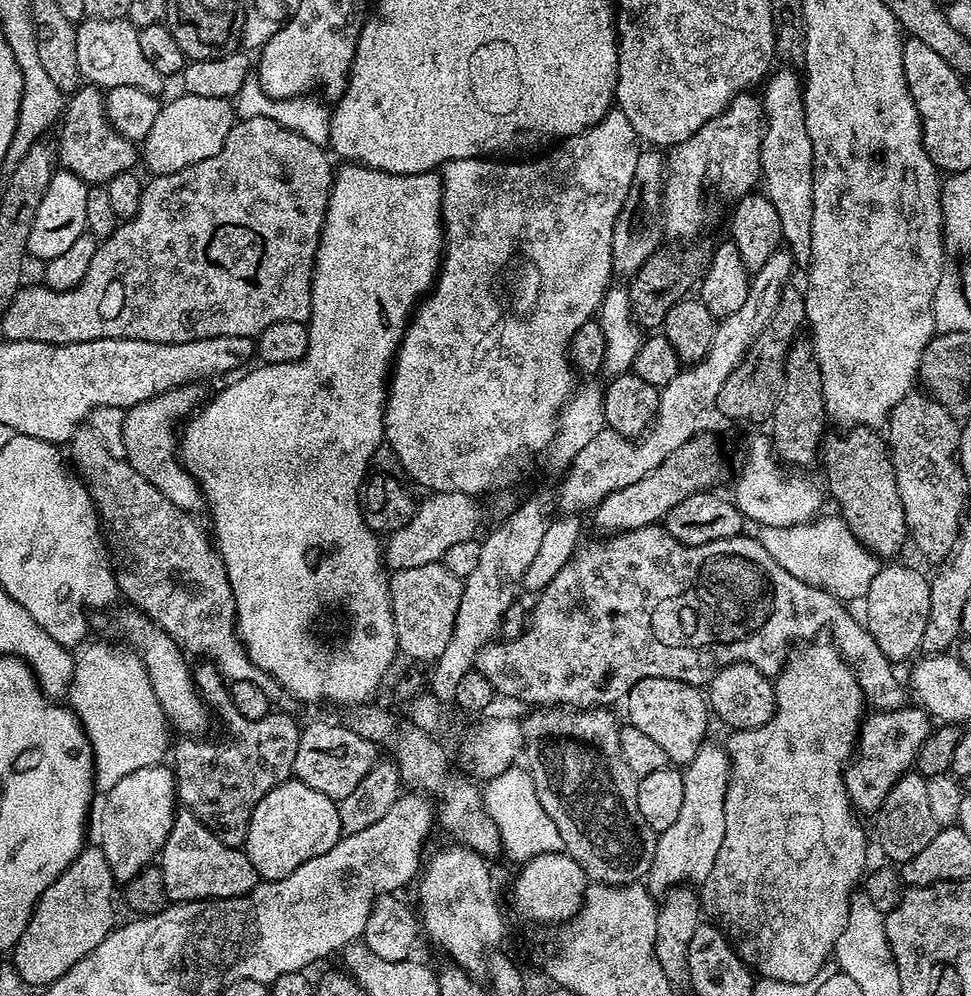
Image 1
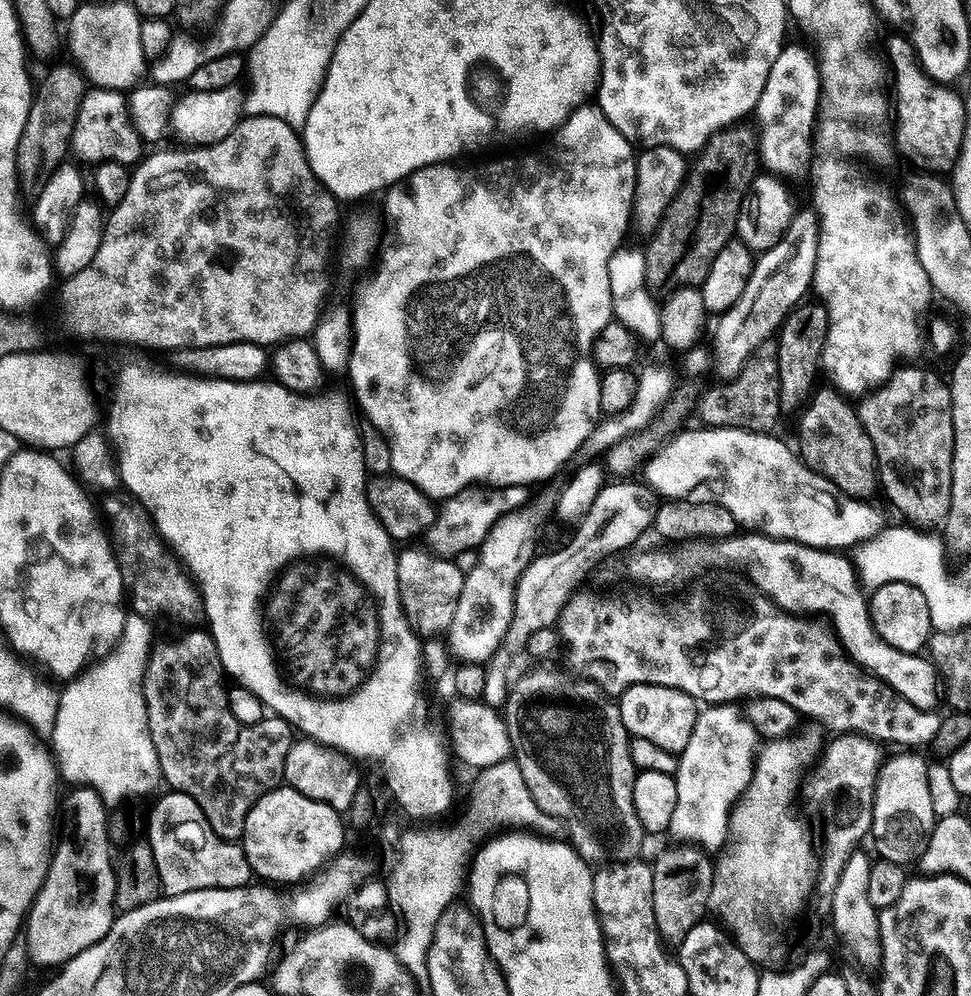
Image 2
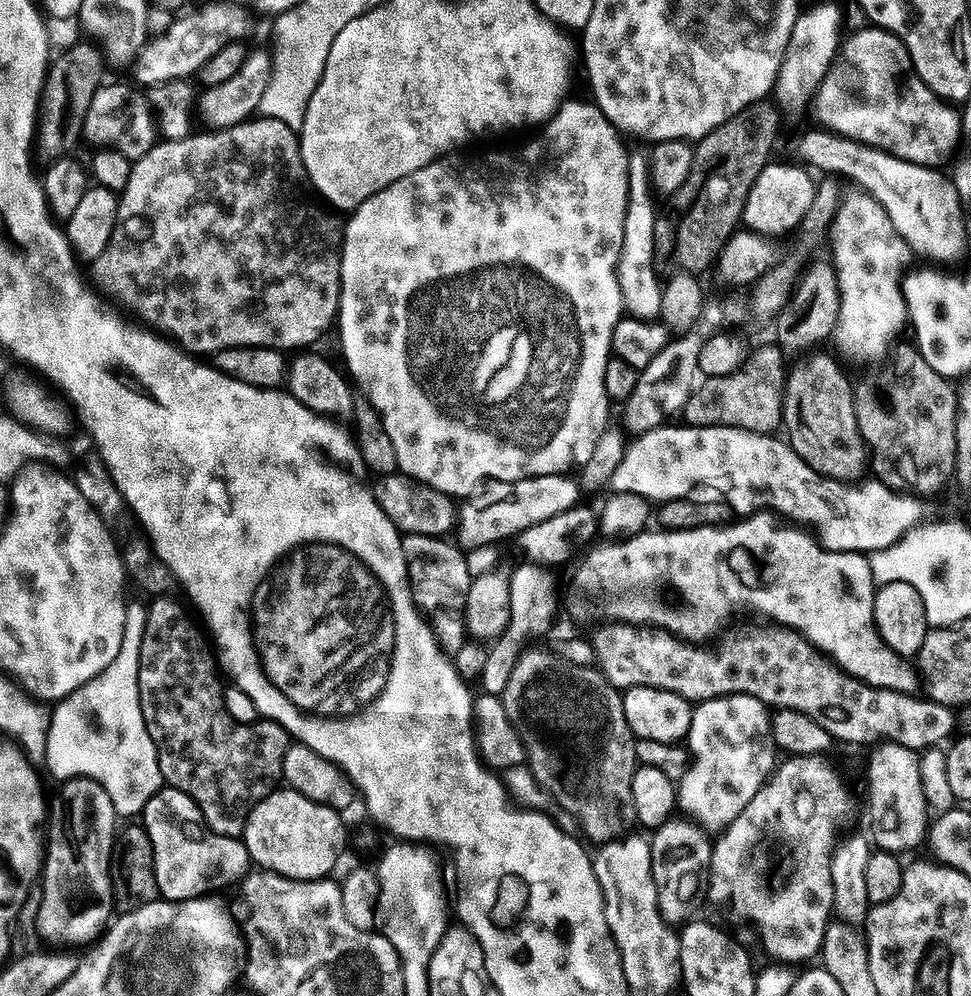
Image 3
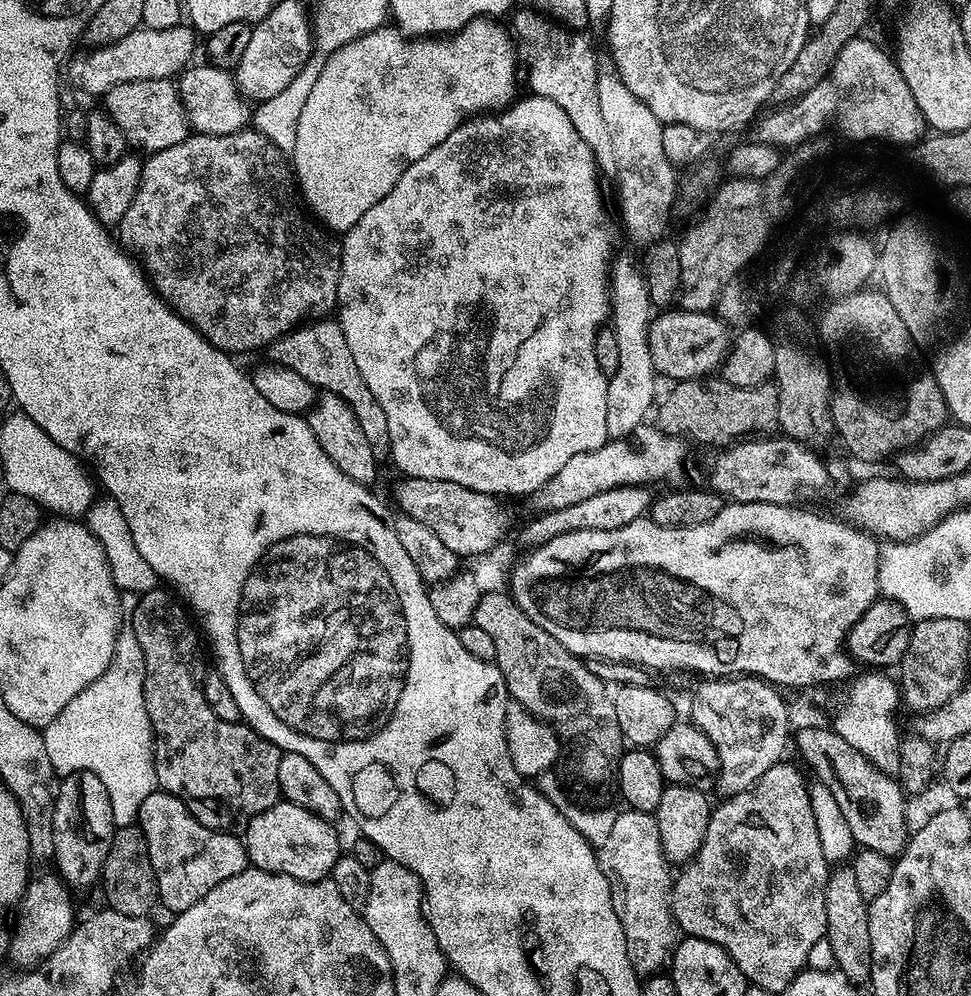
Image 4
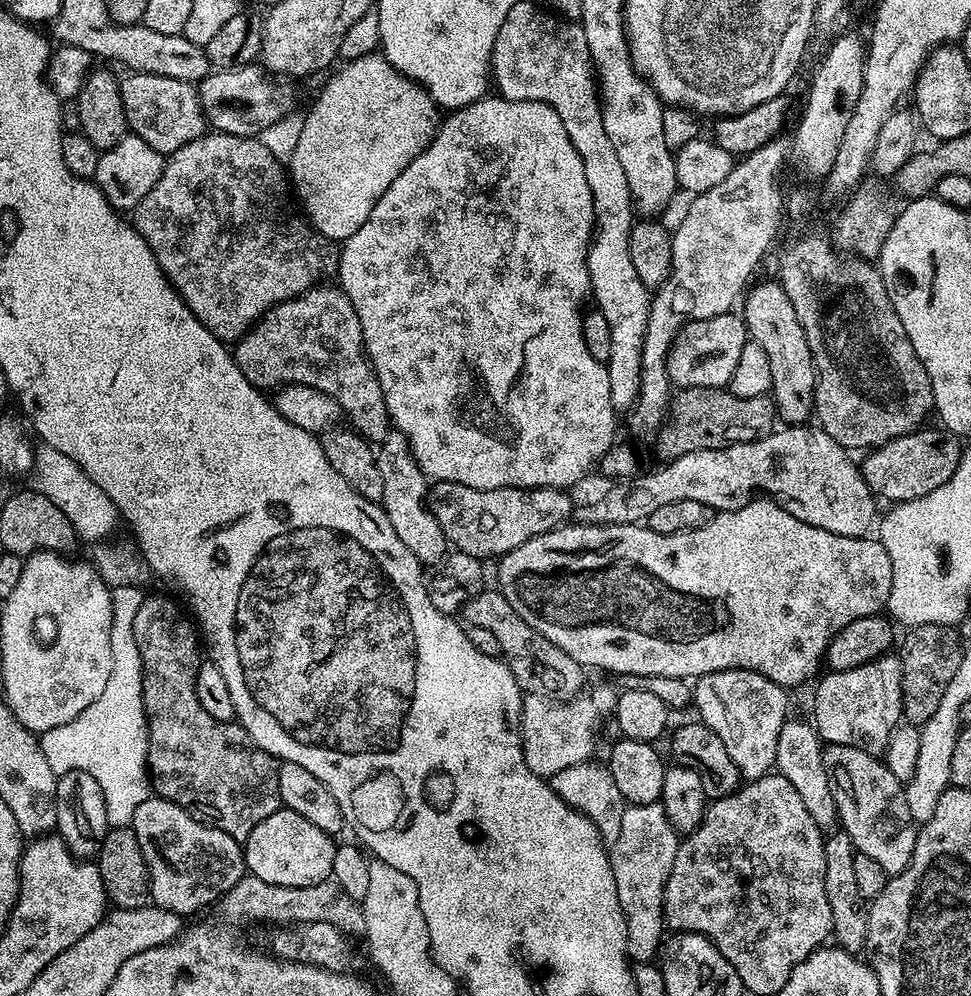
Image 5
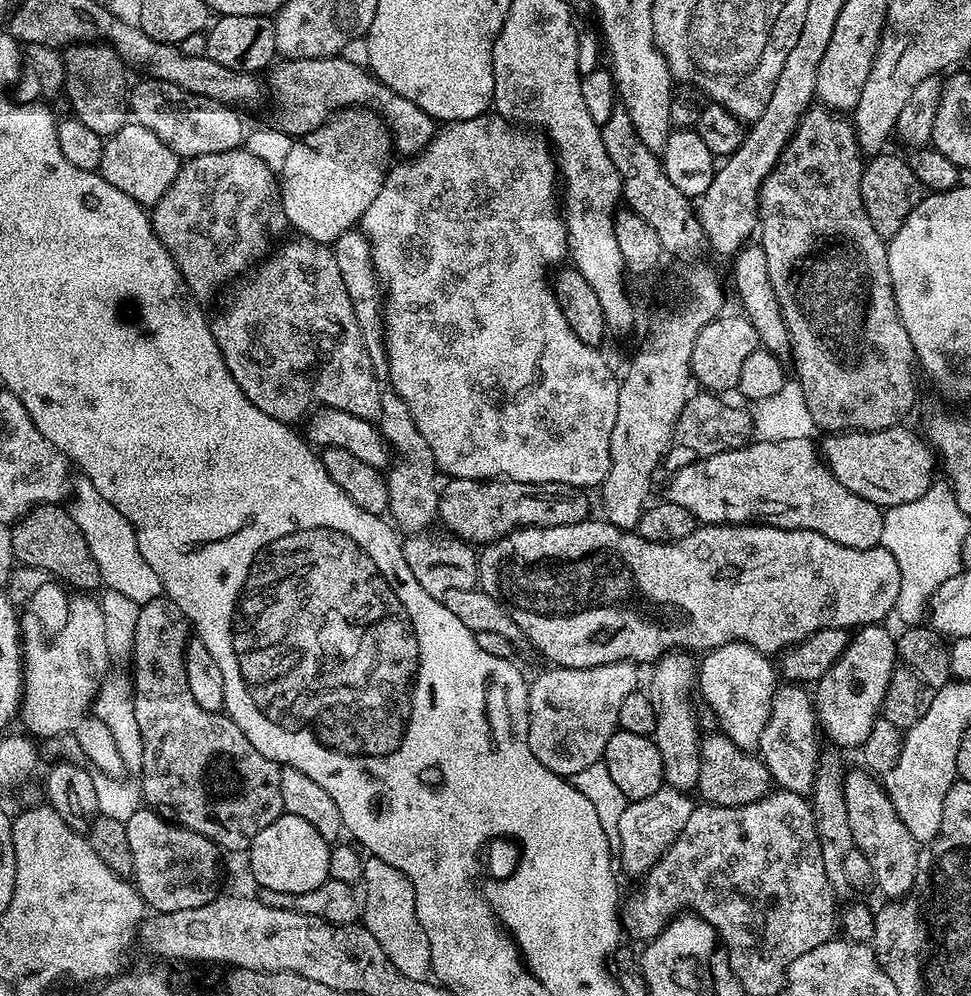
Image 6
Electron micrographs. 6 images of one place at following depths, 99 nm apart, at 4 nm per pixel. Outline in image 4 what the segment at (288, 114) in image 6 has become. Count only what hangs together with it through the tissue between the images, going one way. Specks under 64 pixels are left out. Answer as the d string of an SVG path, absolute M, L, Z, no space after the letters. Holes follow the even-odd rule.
M207 62L195 64L183 69L178 76L180 101L184 104L191 131L202 136L225 136L245 131L250 120L250 108L240 95L233 73Z

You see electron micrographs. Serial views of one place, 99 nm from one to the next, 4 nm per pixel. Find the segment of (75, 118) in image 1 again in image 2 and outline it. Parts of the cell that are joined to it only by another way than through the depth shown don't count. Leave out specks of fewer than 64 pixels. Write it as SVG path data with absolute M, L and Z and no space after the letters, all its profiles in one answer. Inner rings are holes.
M95 86L85 91L82 106L78 106L78 118L74 122L70 152L73 157L77 156L77 161L85 160L88 166L105 164L108 160L129 166L140 163L145 155L146 145L138 130L134 130L128 113L128 97L123 91Z

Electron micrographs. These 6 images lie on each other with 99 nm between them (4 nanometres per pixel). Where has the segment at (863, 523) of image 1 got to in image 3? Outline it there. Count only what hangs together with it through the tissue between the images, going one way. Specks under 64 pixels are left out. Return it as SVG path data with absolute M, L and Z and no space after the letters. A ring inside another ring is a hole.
M816 350L811 354L805 355L803 358L805 360L800 360L796 365L791 365L790 371L786 376L786 383L784 385L784 419L782 421L783 431L788 431L788 436L786 435L787 443L791 444L793 450L798 454L798 458L802 458L802 462L806 462L806 466L810 466L818 474L822 474L826 478L831 480L846 480L849 482L856 482L865 475L866 469L869 467L870 461L868 459L868 448L864 445L864 439L862 434L858 430L858 418L854 414L854 398L852 397L852 389L854 387L853 381L850 379L848 381L848 376L846 373L840 369L840 364L832 356L827 356L826 353L820 352L824 350Z

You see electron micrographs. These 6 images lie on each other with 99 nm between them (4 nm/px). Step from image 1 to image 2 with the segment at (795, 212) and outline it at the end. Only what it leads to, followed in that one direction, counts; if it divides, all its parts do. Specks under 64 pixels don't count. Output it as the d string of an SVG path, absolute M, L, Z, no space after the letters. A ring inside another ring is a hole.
M785 43L784 49L774 58L774 66L770 66L770 75L766 77L766 86L762 86L762 94L754 109L755 127L758 129L758 160L764 164L769 173L793 182L799 176L807 177L814 159L814 129L820 109L820 70L816 57L800 44Z

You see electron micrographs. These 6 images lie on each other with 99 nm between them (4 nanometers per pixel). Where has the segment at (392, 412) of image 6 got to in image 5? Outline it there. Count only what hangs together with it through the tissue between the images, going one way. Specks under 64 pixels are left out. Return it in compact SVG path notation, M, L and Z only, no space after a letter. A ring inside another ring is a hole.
M389 430L375 453L378 471L382 473L382 498L379 503L390 518L390 526L394 526L394 534L402 538L402 546L406 546L406 550L410 550L421 565L439 565L448 555L450 545L442 526L438 526L434 514L428 509L426 501L430 481L418 466L406 438L398 431Z

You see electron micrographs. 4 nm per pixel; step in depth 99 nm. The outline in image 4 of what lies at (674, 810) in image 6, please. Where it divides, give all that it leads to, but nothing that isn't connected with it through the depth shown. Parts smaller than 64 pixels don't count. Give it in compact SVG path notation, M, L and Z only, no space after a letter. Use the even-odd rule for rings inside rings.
M621 811L606 842L598 848L596 857L602 866L602 874L606 874L610 882L614 914L618 914L622 934L626 934L626 954L632 969L641 978L663 973L669 967L682 933L672 917L670 897L674 876L668 873L670 862L662 850L655 815L651 812Z

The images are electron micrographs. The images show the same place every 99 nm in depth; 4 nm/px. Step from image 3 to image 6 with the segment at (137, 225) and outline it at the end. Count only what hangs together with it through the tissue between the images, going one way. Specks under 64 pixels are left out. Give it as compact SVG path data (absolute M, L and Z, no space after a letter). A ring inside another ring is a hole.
M244 146L235 148L234 150L228 150L222 154L189 156L183 161L183 163L181 163L179 174L176 175L170 190L162 196L157 204L151 205L150 215L152 218L153 230L158 234L162 246L166 246L170 258L174 258L174 262L180 271L180 276L186 282L189 292L196 297L197 301L205 302L204 300L210 299L211 296L223 286L223 284L230 283L235 276L241 275L240 277L243 277L245 273L249 270L255 269L256 265L269 255L270 247L268 248L268 239L271 238L272 231L276 228L276 219L279 221L282 216L278 176L270 166L266 166L266 162L262 162L260 158L254 158L254 154L250 154L247 147Z

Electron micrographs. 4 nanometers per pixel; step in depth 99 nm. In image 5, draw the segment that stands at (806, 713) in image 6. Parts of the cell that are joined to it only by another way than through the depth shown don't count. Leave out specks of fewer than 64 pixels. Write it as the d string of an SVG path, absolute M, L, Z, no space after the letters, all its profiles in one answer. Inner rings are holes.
M789 718L784 721L776 743L774 768L779 775L786 778L786 782L790 782L790 786L794 786L794 790L798 790L798 798L802 798L810 818L814 818L821 830L828 830L838 820L836 803L834 794L830 794L830 782L826 782L826 770L822 766L823 749L820 733L807 719L805 720Z

